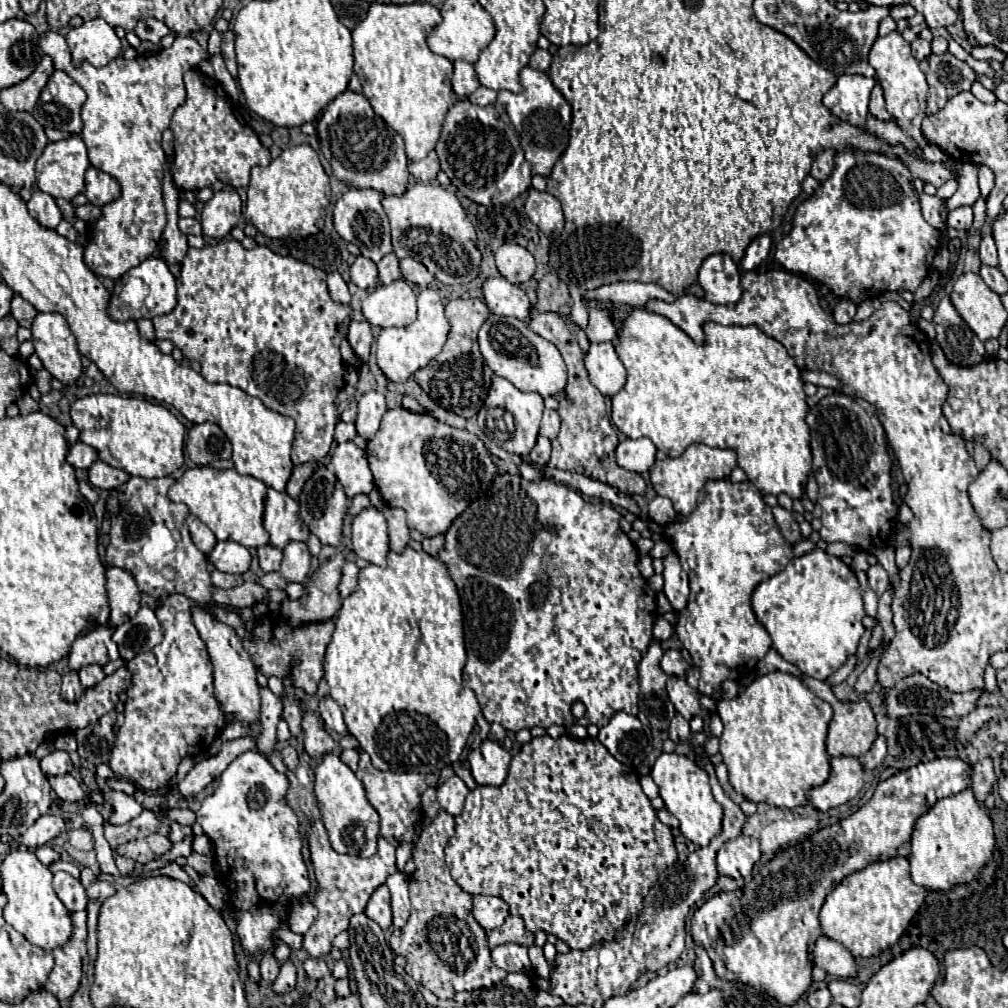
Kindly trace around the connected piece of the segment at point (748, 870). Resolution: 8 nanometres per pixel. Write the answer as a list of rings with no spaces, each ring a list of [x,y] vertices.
[[[740,834],[734,840],[726,840],[716,854],[716,870],[720,876],[738,878],[738,872],[746,878],[752,874],[754,864],[760,860],[762,852],[756,838]]]

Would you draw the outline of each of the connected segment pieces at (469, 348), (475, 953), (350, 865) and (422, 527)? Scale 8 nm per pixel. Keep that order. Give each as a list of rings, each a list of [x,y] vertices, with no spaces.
[[[456,298],[446,304],[446,318],[452,324],[448,340],[442,348],[442,352],[426,366],[420,368],[414,374],[414,380],[420,384],[420,388],[442,408],[446,410],[462,410],[462,418],[472,418],[478,414],[478,410],[484,406],[484,400],[488,396],[488,388],[492,384],[494,372],[486,368],[484,358],[478,350],[478,330],[484,324],[484,320],[490,316],[490,310],[480,298]]]
[[[440,812],[434,822],[420,832],[420,840],[412,854],[416,872],[410,878],[412,914],[402,932],[394,930],[390,948],[408,960],[406,974],[426,986],[438,998],[454,998],[456,990],[488,988],[498,980],[506,980],[506,972],[490,958],[486,930],[472,916],[472,894],[464,892],[450,876],[444,864],[444,846],[454,832],[454,816]]]
[[[322,820],[312,822],[312,826],[308,828],[308,844],[310,844],[310,852],[312,852],[312,866],[316,872],[316,880],[318,880],[318,894],[312,900],[312,904],[318,908],[318,916],[314,920],[314,924],[310,926],[310,930],[304,934],[304,950],[318,958],[322,954],[328,954],[332,948],[332,940],[348,928],[348,922],[354,914],[364,912],[368,898],[372,896],[372,892],[382,886],[386,882],[386,878],[390,874],[396,872],[396,848],[386,842],[384,838],[378,840],[378,850],[372,858],[358,858],[358,856],[344,856],[334,852],[334,848],[330,846],[326,828],[322,824]]]
[[[404,408],[388,410],[384,414],[380,430],[372,440],[368,440],[366,456],[382,500],[392,508],[402,508],[408,518],[408,528],[418,530],[426,538],[444,534],[452,520],[456,520],[472,500],[488,492],[488,484],[492,484],[492,476],[496,476],[496,464],[476,434],[448,426],[430,414],[414,414]]]

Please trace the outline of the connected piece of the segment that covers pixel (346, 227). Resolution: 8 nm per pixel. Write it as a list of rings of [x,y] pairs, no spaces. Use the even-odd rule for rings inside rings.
[[[350,188],[334,206],[334,228],[338,230],[338,234],[346,240],[352,242],[360,248],[362,256],[370,258],[372,262],[380,262],[382,256],[386,256],[388,252],[392,252],[392,240],[390,240],[390,222],[388,216],[382,208],[382,194],[366,188]]]

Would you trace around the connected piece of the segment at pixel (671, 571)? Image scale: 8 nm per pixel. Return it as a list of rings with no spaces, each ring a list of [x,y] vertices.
[[[672,552],[664,558],[664,594],[668,598],[668,602],[672,604],[672,608],[676,612],[680,612],[686,602],[688,602],[688,594],[690,594],[689,581],[682,580],[682,568],[680,568],[680,560],[678,556]]]

